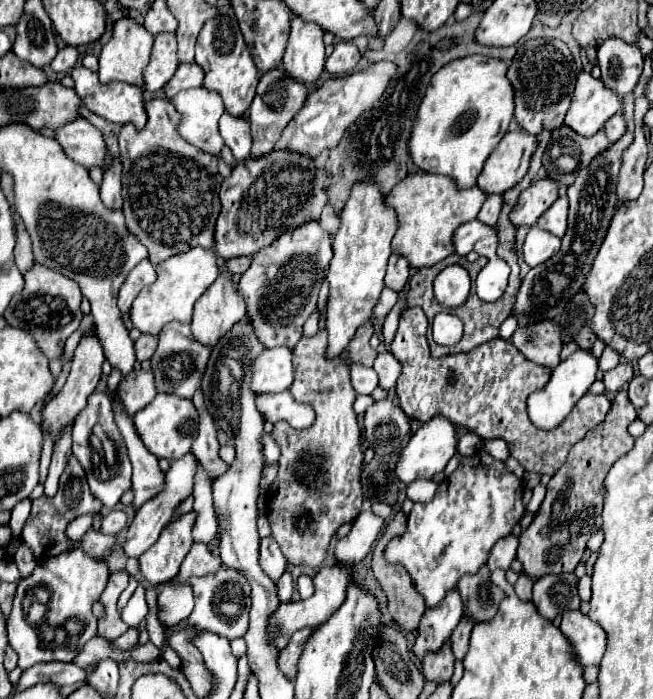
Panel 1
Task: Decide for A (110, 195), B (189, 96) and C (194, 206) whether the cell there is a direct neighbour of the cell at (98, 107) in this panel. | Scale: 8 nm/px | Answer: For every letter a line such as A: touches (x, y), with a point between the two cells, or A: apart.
A: apart
B: apart
C: touches (134, 124)

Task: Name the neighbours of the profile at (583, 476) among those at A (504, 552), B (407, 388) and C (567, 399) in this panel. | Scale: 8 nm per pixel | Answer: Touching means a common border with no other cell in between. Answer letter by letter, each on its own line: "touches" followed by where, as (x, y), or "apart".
A: touches (517, 547)
B: touches (582, 438)
C: apart

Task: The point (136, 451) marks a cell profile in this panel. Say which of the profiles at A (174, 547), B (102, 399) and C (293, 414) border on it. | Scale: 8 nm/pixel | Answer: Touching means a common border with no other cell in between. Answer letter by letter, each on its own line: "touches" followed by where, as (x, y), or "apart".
A: apart
B: touches (124, 442)
C: apart

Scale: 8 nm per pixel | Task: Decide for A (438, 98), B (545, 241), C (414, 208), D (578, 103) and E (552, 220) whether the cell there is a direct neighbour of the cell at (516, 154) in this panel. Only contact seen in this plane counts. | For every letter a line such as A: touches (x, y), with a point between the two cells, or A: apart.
A: touches (490, 153)
B: apart
C: touches (481, 189)
D: apart
E: apart

